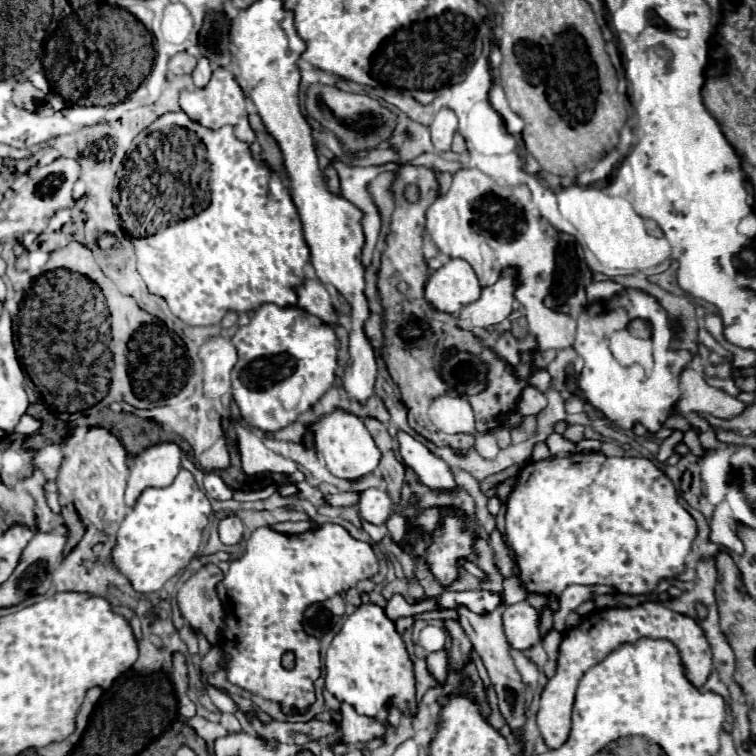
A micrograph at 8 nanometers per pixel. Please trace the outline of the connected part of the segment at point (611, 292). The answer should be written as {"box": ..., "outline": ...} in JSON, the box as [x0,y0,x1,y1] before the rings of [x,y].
{"box":[586,280,623,304],"outline":[[[612,280],[592,281],[586,286],[586,296],[589,304],[594,303],[596,300],[608,300],[612,296],[619,294],[623,291],[623,287]]]}

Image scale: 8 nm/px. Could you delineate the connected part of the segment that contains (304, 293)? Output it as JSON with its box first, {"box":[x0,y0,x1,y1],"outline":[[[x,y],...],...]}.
{"box":[296,278,338,324],"outline":[[[318,278],[304,280],[298,286],[296,294],[298,294],[298,306],[300,308],[304,308],[306,312],[318,316],[326,324],[338,322],[338,314],[336,314],[336,310],[332,306],[332,298],[330,298],[326,286]]]}

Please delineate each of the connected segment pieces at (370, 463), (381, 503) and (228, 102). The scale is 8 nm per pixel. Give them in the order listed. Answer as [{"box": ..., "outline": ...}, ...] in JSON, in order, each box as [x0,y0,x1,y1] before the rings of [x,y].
[{"box":[312,410,382,480],"outline":[[[334,410],[324,420],[316,422],[312,428],[314,428],[314,448],[322,452],[326,466],[334,476],[344,480],[358,480],[374,472],[376,466],[380,464],[380,456],[382,456],[380,448],[374,444],[374,438],[370,436],[368,428],[358,416],[350,412]]]},{"box":[358,488,392,524],"outline":[[[378,488],[364,490],[360,494],[358,508],[362,520],[372,524],[384,524],[392,516],[392,500],[386,494],[386,490],[378,490]]]},{"box":[180,68,256,144],"outline":[[[214,68],[212,78],[210,78],[210,82],[206,84],[206,88],[182,90],[182,92],[180,92],[180,108],[188,114],[190,120],[202,124],[204,128],[218,130],[218,128],[222,128],[224,124],[230,124],[230,126],[234,126],[234,132],[236,132],[236,136],[238,136],[242,142],[246,142],[246,144],[256,142],[256,134],[254,134],[254,130],[250,128],[250,122],[248,122],[246,96],[244,96],[242,88],[238,86],[234,74],[232,74],[230,70],[226,70],[226,68]]]}]

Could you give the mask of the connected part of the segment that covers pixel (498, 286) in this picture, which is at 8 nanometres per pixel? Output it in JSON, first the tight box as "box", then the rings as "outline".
{"box":[460,270,514,328],"outline":[[[506,270],[494,286],[484,288],[482,296],[460,312],[460,318],[470,320],[474,326],[480,328],[488,328],[502,322],[512,312],[514,288],[514,270]]]}

